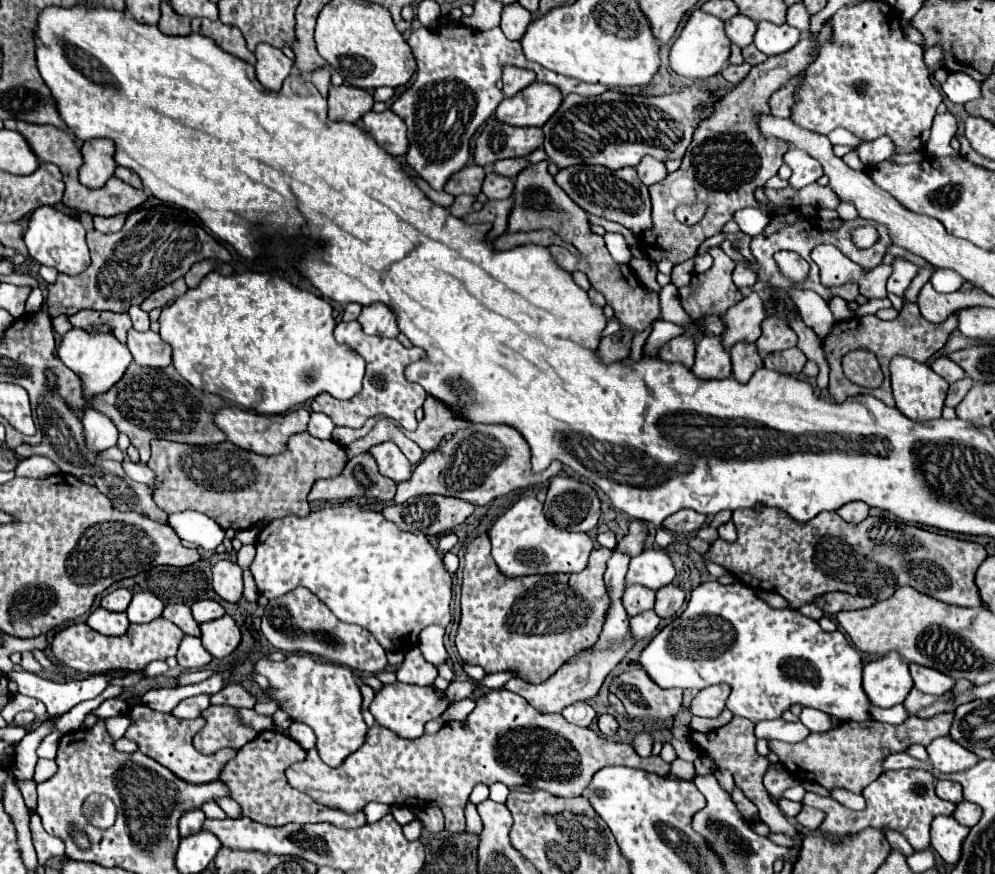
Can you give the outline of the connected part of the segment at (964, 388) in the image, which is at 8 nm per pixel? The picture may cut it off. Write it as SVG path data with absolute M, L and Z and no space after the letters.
M962 378L962 380L958 380L958 382L954 382L954 384L950 384L950 390L948 390L948 398L946 398L946 406L956 406L966 394L968 394L968 390L972 388L972 378Z

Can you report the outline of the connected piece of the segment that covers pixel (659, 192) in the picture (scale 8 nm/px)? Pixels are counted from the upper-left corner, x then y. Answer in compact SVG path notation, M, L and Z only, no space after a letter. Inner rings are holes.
M830 18L822 24L820 32L816 36L802 36L800 42L790 48L788 52L784 54L776 54L776 56L770 56L766 62L754 66L750 70L750 74L740 82L736 84L726 96L720 98L720 102L716 100L716 104L712 106L712 112L708 114L708 118L702 118L698 122L698 128L694 130L694 136L692 136L692 142L682 158L682 164L676 172L668 174L662 182L650 186L650 198L652 198L652 228L644 230L642 236L640 236L640 244L646 252L646 258L650 258L652 262L660 262L660 260L670 260L674 266L692 258L696 254L696 248L710 236L722 232L722 226L732 218L732 214L740 208L746 208L746 206L756 206L756 198L754 198L754 190L756 186L764 186L768 178L776 176L778 168L782 166L782 156L784 152L788 150L788 146L784 146L784 142L776 140L776 138L760 138L760 132L758 132L758 126L756 126L756 114L768 114L770 112L770 106L768 106L768 100L772 96L772 92L776 92L778 88L782 88L788 80L792 80L796 74L804 72L808 68L808 64L812 60L816 60L818 56L818 50L826 44L826 42L832 42L832 24L830 24ZM704 202L708 206L704 218L694 224L694 226L688 226L688 224L682 224L676 220L674 216L674 210L680 206L680 204L700 204Z

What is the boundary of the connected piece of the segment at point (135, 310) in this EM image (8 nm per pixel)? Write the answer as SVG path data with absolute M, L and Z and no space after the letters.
M132 306L132 308L128 310L128 314L130 314L130 318L132 318L132 326L134 326L138 332L146 332L146 330L148 330L148 326L150 326L150 322L148 322L148 312L140 310L140 306Z

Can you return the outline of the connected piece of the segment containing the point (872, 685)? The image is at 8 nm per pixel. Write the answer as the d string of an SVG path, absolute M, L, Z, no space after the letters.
M890 652L864 666L864 692L874 706L892 708L906 700L914 682L908 672L908 662L896 652Z

